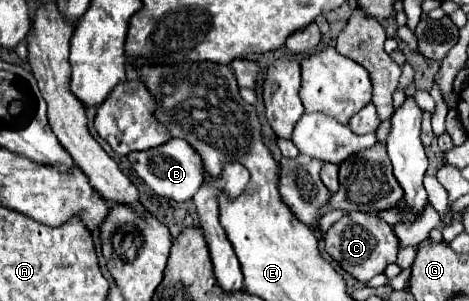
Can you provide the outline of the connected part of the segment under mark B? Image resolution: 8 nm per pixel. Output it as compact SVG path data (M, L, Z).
M171 138L167 144L151 148L151 170L135 170L137 176L159 196L171 198L175 202L191 200L193 194L203 184L203 160L197 150L181 138Z

